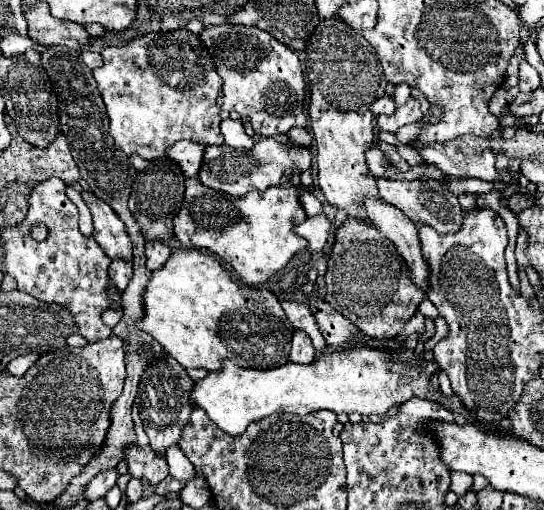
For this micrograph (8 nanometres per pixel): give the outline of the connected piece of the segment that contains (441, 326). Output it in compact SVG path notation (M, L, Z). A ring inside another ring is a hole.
M437 316L437 318L435 318L435 336L433 336L431 340L427 340L427 350L431 350L431 348L441 340L441 338L445 338L447 332L449 332L447 322L445 322L441 316Z

